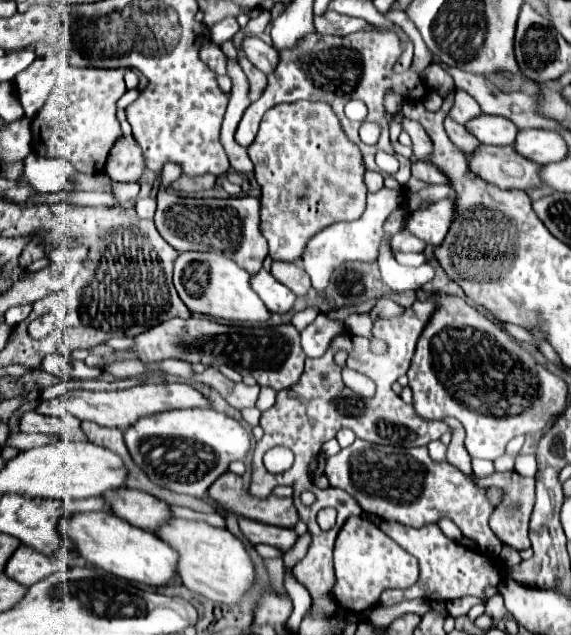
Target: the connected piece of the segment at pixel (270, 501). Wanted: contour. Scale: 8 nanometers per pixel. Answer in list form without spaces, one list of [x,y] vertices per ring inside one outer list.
[[[230,471],[212,483],[208,495],[224,511],[230,511],[238,517],[278,527],[294,527],[298,521],[298,511],[292,497],[276,497],[272,493],[264,499],[258,499],[242,487],[242,477]]]

